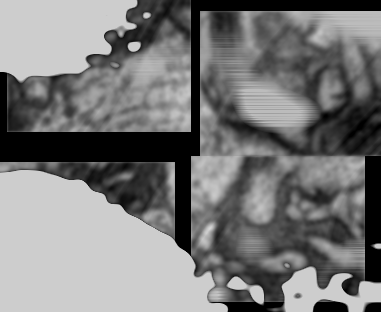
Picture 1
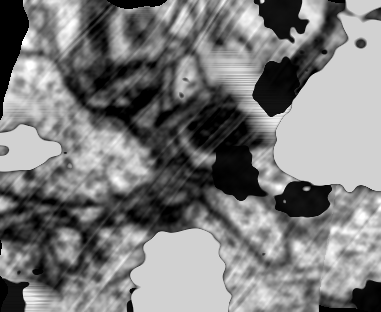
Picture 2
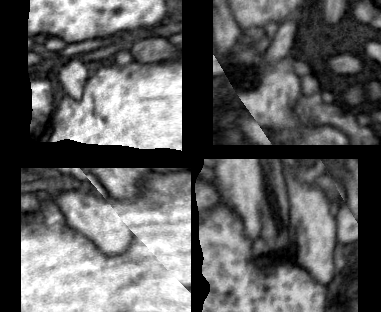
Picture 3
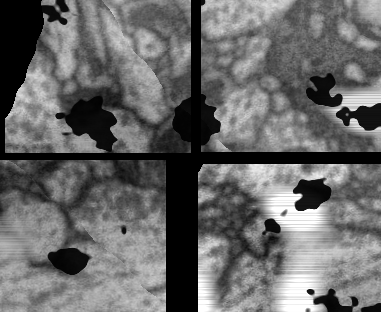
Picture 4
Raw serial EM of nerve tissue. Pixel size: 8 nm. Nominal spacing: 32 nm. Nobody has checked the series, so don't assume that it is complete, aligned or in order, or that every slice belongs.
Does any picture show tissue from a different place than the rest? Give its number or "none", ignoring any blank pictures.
none

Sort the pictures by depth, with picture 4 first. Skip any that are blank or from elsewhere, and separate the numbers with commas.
4, 3, 1, 2

